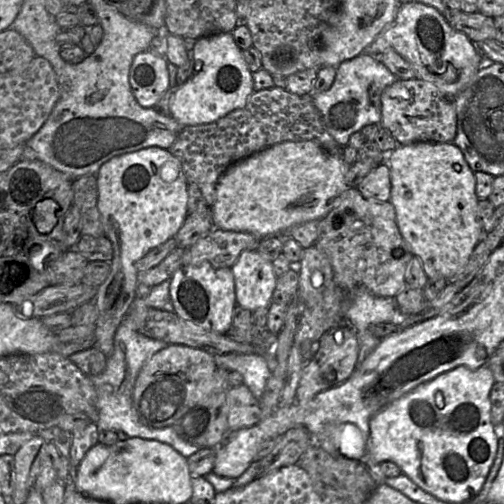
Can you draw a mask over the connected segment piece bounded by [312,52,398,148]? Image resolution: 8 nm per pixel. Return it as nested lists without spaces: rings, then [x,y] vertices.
[[[367,53],[341,62],[336,66],[333,85],[325,92],[312,95],[327,132],[344,148],[349,137],[364,126],[381,121],[381,94],[398,78],[379,61],[379,56]]]

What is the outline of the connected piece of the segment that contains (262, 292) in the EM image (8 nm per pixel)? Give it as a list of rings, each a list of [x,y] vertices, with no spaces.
[[[244,250],[231,267],[236,304],[250,310],[268,308],[277,276],[270,260],[257,250]]]

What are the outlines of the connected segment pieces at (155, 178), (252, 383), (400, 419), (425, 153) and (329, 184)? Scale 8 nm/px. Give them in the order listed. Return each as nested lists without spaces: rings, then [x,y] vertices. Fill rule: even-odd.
[[[149,147],[122,154],[104,163],[96,174],[98,185],[98,209],[104,227],[104,235],[113,247],[111,269],[106,280],[97,288],[95,304],[97,320],[95,323],[95,347],[106,357],[113,354],[116,330],[135,298],[138,284],[137,261],[148,251],[173,238],[185,222],[188,203],[188,181],[181,162],[167,149]]]
[[[213,351],[208,352],[212,353],[217,368],[239,372],[243,377],[243,384],[249,388],[252,394],[258,400],[262,397],[267,380],[271,375],[268,364],[262,354],[218,354]]]
[[[486,365],[475,370],[471,370],[465,366],[458,366],[453,370],[444,372],[434,379],[421,384],[411,392],[386,405],[375,413],[369,422],[368,452],[371,456],[371,460],[377,463],[383,461],[394,462],[400,467],[402,473],[408,476],[415,484],[444,502],[464,503],[471,500],[482,489],[497,453],[497,431],[499,431],[499,428],[492,422],[490,402],[490,391],[495,382],[491,369]]]
[[[416,142],[409,145],[398,145],[389,153],[386,154],[386,163],[390,169],[391,193],[389,202],[394,206],[396,212],[396,222],[398,229],[403,239],[405,240],[410,252],[418,257],[422,263],[423,269],[428,276],[428,279],[445,278],[448,281],[454,279],[467,265],[471,254],[477,244],[482,240],[485,231],[477,217],[477,207],[480,201],[476,195],[476,179],[474,172],[464,158],[462,151],[453,143],[435,143],[435,142]]]
[[[313,141],[283,142],[232,164],[219,177],[216,200],[211,207],[214,228],[246,232],[264,239],[280,236],[302,223],[321,220],[335,206],[335,201],[348,189],[345,174],[347,165],[341,154],[326,151]]]

